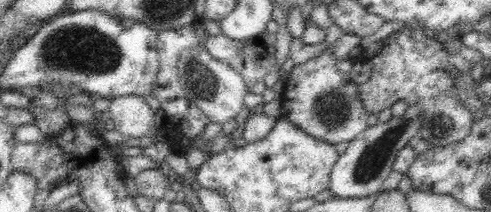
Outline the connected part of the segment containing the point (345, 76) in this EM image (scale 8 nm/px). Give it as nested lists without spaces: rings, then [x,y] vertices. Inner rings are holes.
[[[331,44],[324,53],[308,59],[304,64],[296,65],[285,76],[286,83],[280,97],[281,119],[314,137],[314,140],[326,141],[331,145],[353,141],[369,127],[367,123],[369,114],[366,112],[366,106],[362,104],[358,92],[359,85],[354,84],[350,73],[338,69],[338,63]]]

